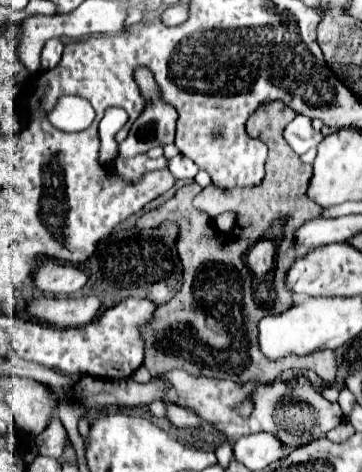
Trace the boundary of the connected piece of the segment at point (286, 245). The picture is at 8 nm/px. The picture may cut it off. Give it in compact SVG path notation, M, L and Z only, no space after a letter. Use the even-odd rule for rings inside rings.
M264 103L260 105L254 115L246 123L246 133L254 139L260 139L268 145L268 159L266 159L266 175L260 185L256 187L244 187L244 189L232 189L228 193L222 193L220 189L208 185L200 187L196 181L180 187L176 195L166 201L162 207L146 213L140 217L138 227L140 229L152 229L158 227L164 221L174 221L180 225L182 235L190 233L192 237L204 233L202 229L208 227L208 213L212 219L224 211L236 211L238 223L236 227L222 237L222 241L216 243L204 243L204 245L182 245L178 243L178 255L184 265L184 287L182 291L172 297L168 303L160 305L156 309L156 319L152 325L142 329L144 341L146 341L146 357L144 367L152 375L168 373L174 369L184 369L194 375L206 375L216 379L232 379L236 383L246 383L250 379L260 381L274 381L284 371L312 370L324 381L332 383L336 379L336 351L326 349L320 353L311 353L305 356L290 354L278 361L268 361L264 353L260 353L258 345L258 333L256 325L260 317L266 315L266 309L258 305L254 299L252 289L252 273L246 267L244 255L246 251L264 237L264 231L270 227L270 223L278 215L288 215L284 239L278 245L276 251L276 275L274 275L274 291L278 293L272 301L270 313L284 313L284 309L292 307L292 291L288 285L284 285L284 277L292 263L296 261L296 243L292 241L292 233L304 221L316 219L324 213L320 205L316 205L308 195L308 181L312 179L312 165L304 165L300 157L286 145L282 139L284 125L294 119L296 113L280 103Z

